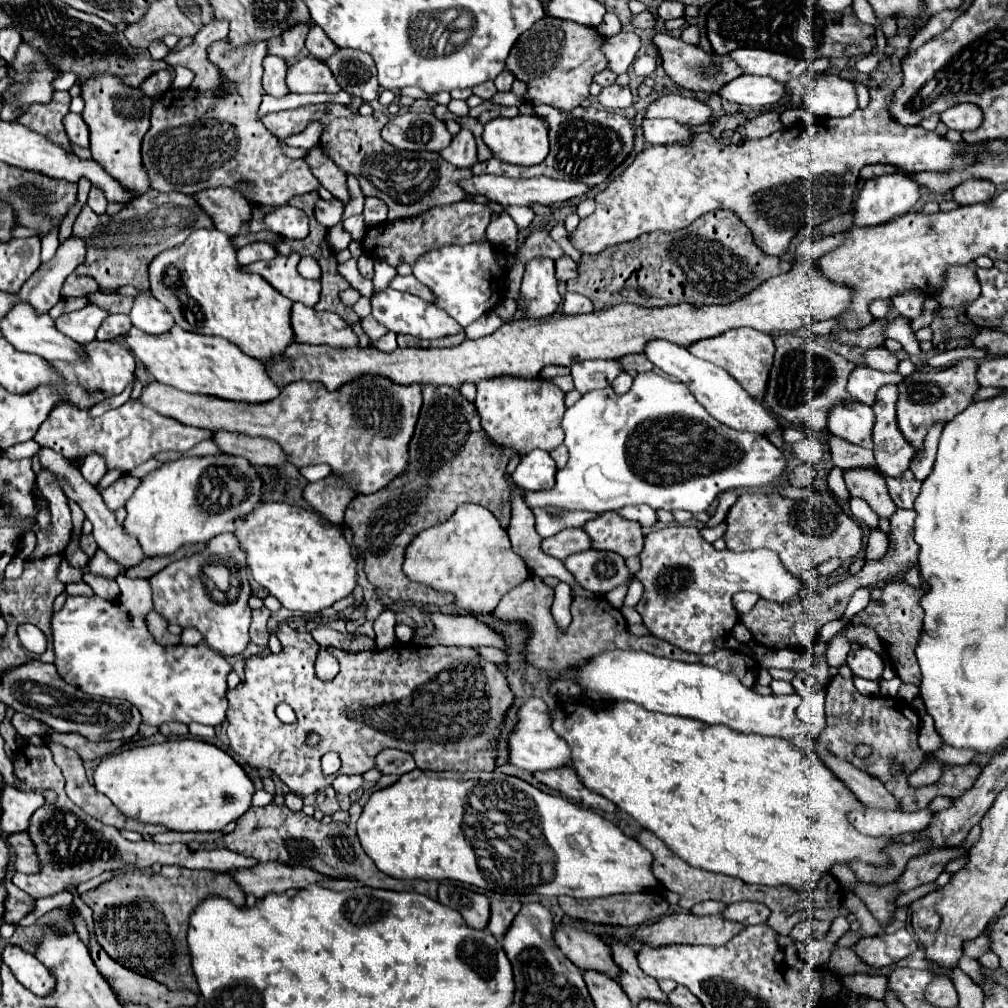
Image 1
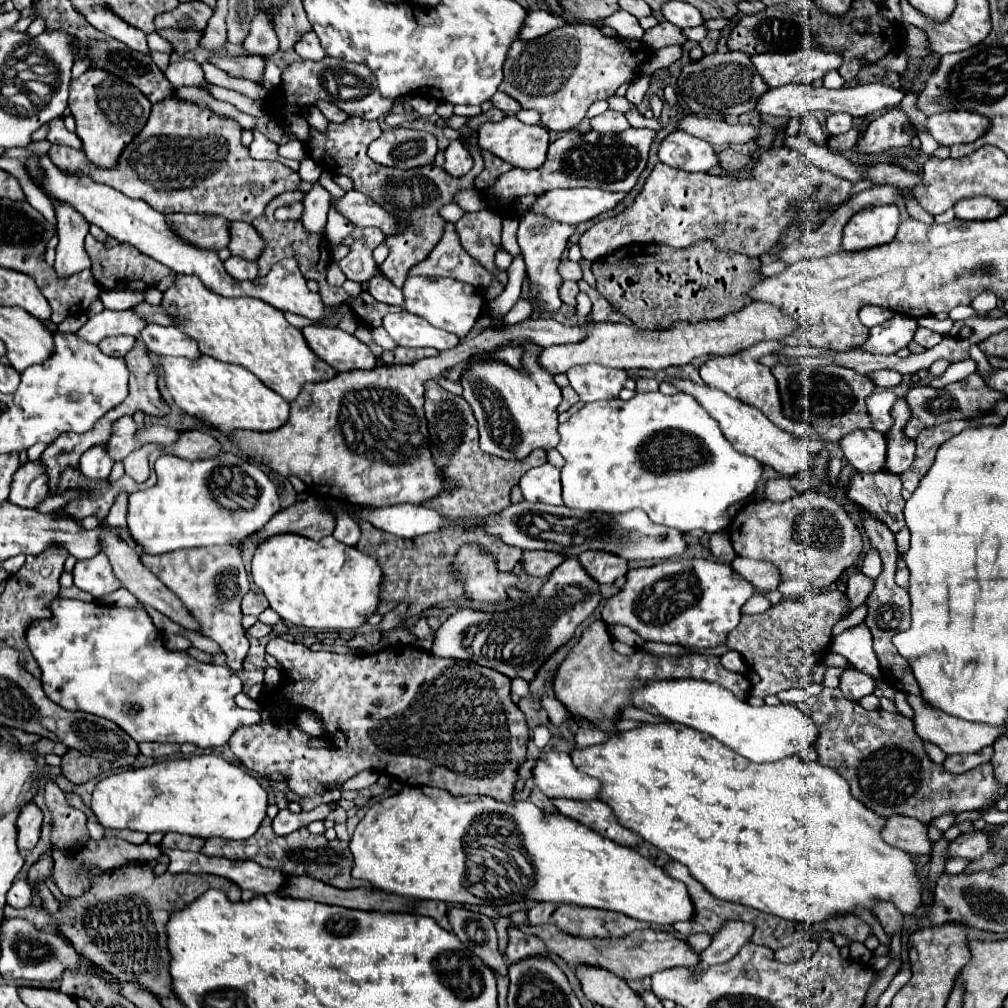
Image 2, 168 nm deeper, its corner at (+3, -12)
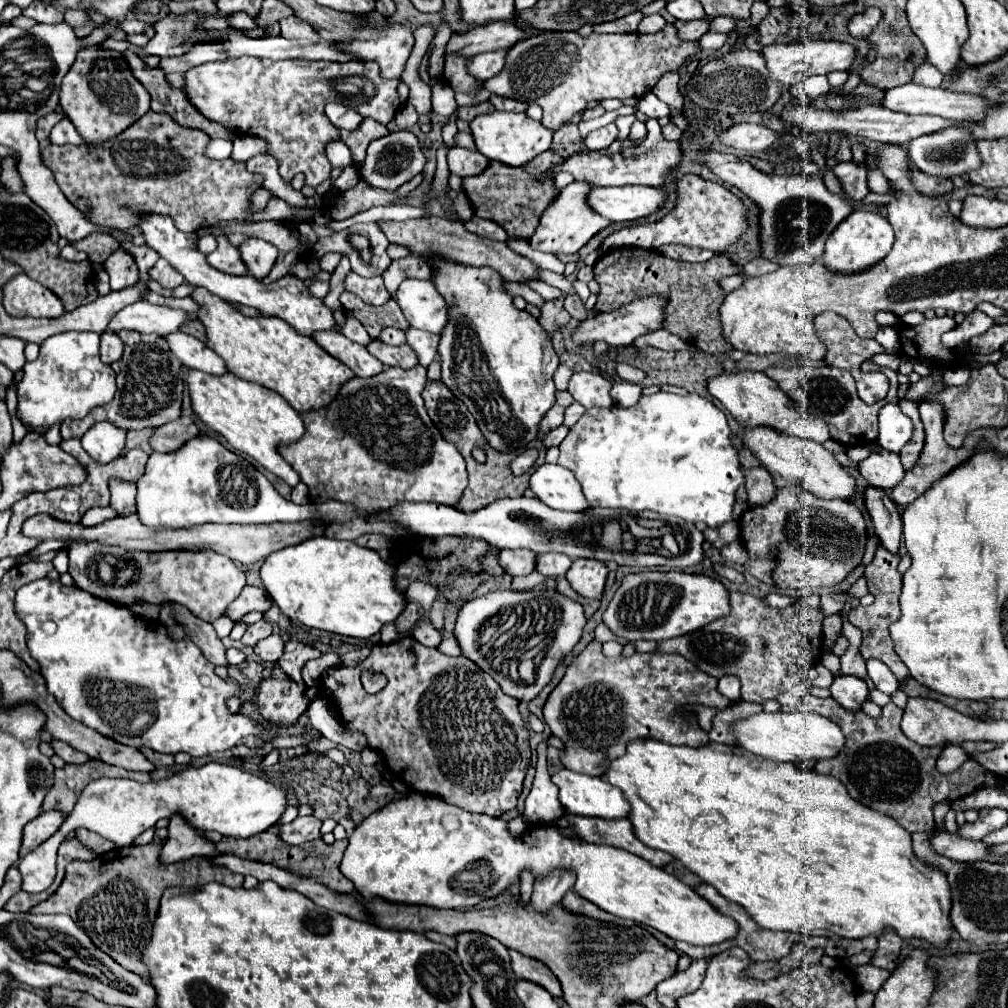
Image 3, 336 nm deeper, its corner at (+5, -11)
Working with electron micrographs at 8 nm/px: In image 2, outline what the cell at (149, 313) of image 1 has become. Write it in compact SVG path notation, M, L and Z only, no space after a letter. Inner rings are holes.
M151 323L143 329L141 339L149 347L149 351L157 355L187 357L187 359L195 359L201 355L197 341L193 341L191 337L185 337L185 333L181 333L181 329L177 327L161 327Z

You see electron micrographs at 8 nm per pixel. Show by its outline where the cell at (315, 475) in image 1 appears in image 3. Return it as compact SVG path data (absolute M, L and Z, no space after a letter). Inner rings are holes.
M189 370L187 376L187 388L191 396L191 408L193 414L211 430L221 434L233 450L245 452L257 462L261 462L263 468L285 480L291 488L299 484L299 474L277 454L279 444L295 442L299 436L303 436L305 426L299 414L283 400L277 392L263 388L257 382L241 380L235 374L227 372L221 376L207 374L201 370Z

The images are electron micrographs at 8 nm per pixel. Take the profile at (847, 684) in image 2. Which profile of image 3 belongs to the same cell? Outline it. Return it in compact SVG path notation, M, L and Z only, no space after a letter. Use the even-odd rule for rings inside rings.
M837 676L831 684L831 696L847 710L859 710L869 696L867 682L857 676Z

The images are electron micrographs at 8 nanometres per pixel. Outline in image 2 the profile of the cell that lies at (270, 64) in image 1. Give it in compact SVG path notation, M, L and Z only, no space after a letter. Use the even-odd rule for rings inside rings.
M211 55L209 63L215 67L227 71L231 77L243 77L243 79L253 79L261 81L263 75L263 59L257 55Z

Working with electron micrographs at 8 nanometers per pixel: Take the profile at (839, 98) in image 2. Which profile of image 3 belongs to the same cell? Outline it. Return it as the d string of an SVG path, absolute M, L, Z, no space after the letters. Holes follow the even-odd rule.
M903 84L895 86L891 90L885 90L881 106L895 110L895 112L905 112L905 114L937 114L949 120L979 120L983 118L985 110L991 106L991 102L983 100L981 96L967 96L967 94L955 94L949 90L941 88L925 88L917 84Z

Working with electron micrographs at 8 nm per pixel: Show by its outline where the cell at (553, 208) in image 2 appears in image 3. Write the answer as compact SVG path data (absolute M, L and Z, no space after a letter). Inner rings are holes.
M615 186L593 188L587 194L591 210L613 222L633 222L649 216L663 204L663 192L647 186Z

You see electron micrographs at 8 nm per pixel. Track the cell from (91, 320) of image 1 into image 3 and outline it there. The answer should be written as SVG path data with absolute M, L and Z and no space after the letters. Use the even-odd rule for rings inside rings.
M135 302L119 310L107 330L109 332L119 332L119 330L135 330L141 334L159 334L165 336L167 332L179 330L179 326L189 320L197 318L193 312L183 312L183 310L173 310L167 306L153 306L149 302Z

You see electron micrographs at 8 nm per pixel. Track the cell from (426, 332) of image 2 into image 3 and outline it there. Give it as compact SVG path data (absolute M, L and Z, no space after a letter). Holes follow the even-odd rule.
M409 326L405 330L405 336L407 336L407 344L417 352L419 364L429 366L437 358L437 346L439 346L439 340L441 340L439 334L431 334L431 332L417 330L417 328Z

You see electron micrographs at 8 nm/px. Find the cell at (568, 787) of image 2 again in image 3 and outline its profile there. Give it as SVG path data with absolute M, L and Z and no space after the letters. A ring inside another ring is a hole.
M561 768L551 780L559 788L559 802L571 814L599 818L623 818L629 814L629 804L621 790L603 778Z

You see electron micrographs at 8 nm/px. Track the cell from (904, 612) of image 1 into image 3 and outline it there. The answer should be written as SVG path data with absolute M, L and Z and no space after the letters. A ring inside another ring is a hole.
M881 544L877 546L877 552L875 552L875 558L873 562L865 568L865 578L867 578L867 584L869 584L869 592L875 596L875 602L871 606L857 606L857 608L851 608L849 612L849 622L853 626L857 626L861 632L863 632L863 642L861 642L861 656L865 660L869 658L877 658L881 662L885 662L891 672L895 674L897 680L907 680L911 678L907 666L901 662L901 658L895 654L893 650L893 640L889 636L889 626L893 622L899 620L901 616L901 610L899 610L899 594L901 594L901 574L897 572L897 564L899 564L899 556L889 552L887 548L883 548Z

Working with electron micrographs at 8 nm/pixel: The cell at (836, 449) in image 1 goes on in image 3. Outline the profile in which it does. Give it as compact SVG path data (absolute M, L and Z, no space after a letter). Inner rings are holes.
M867 486L865 488L865 506L871 516L873 528L881 544L897 552L901 542L901 514L897 510L897 504L889 498L889 494L883 488Z

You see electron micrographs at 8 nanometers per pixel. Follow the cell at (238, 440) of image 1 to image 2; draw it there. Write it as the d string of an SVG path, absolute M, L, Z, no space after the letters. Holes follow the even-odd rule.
M183 431L177 437L177 445L173 445L173 449L163 451L169 455L177 455L181 459L205 459L213 457L219 451L219 441L211 433Z

